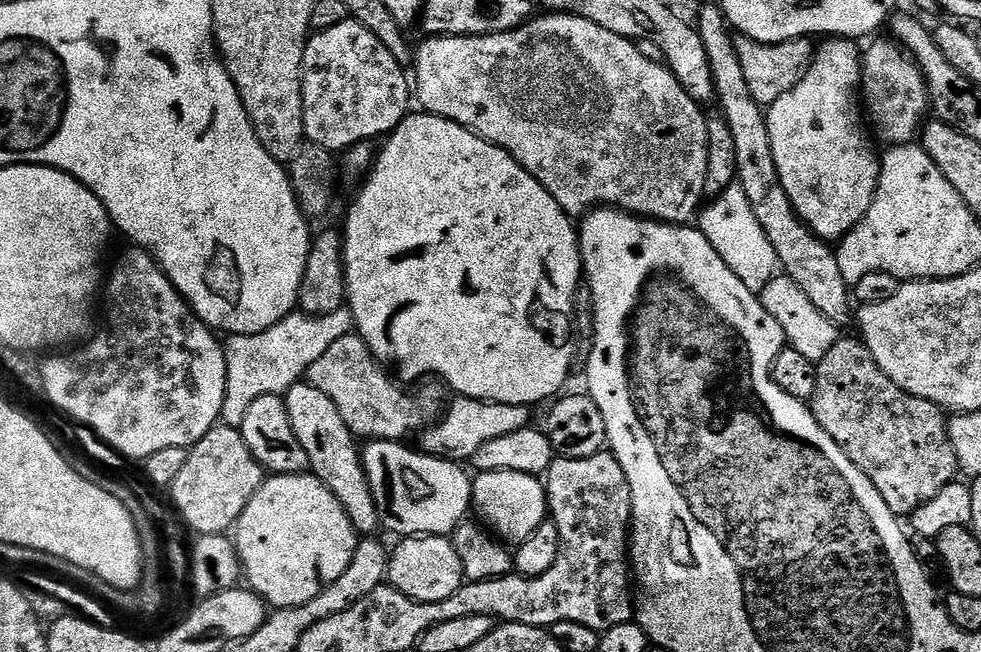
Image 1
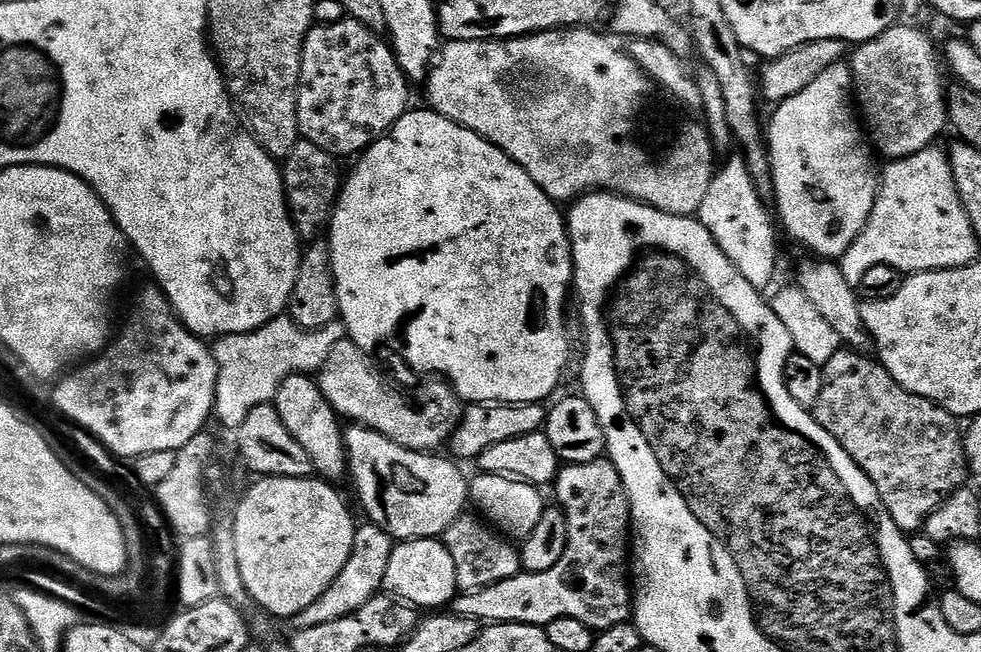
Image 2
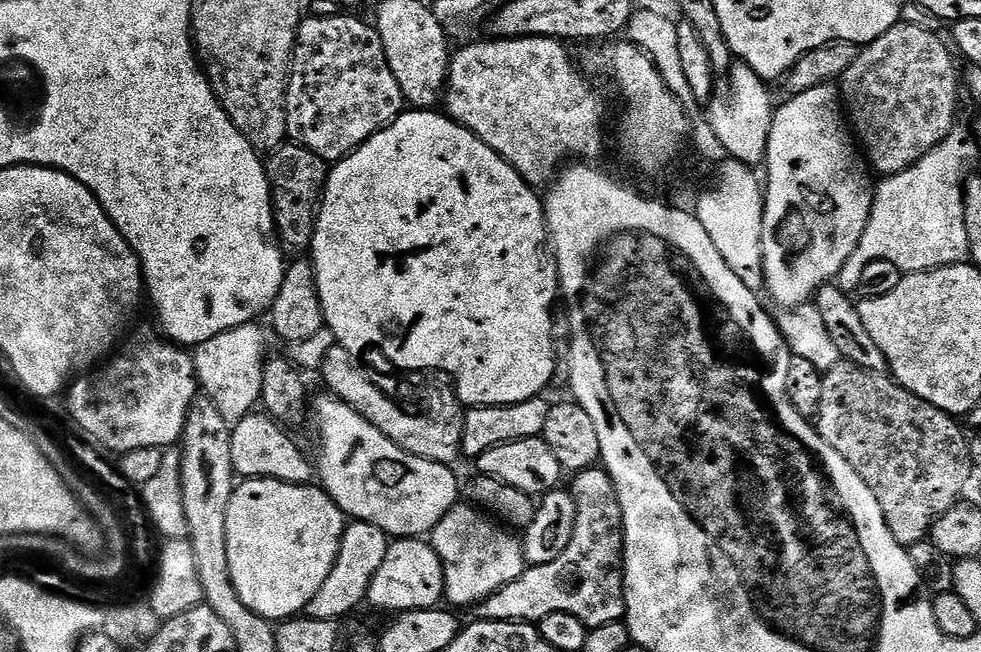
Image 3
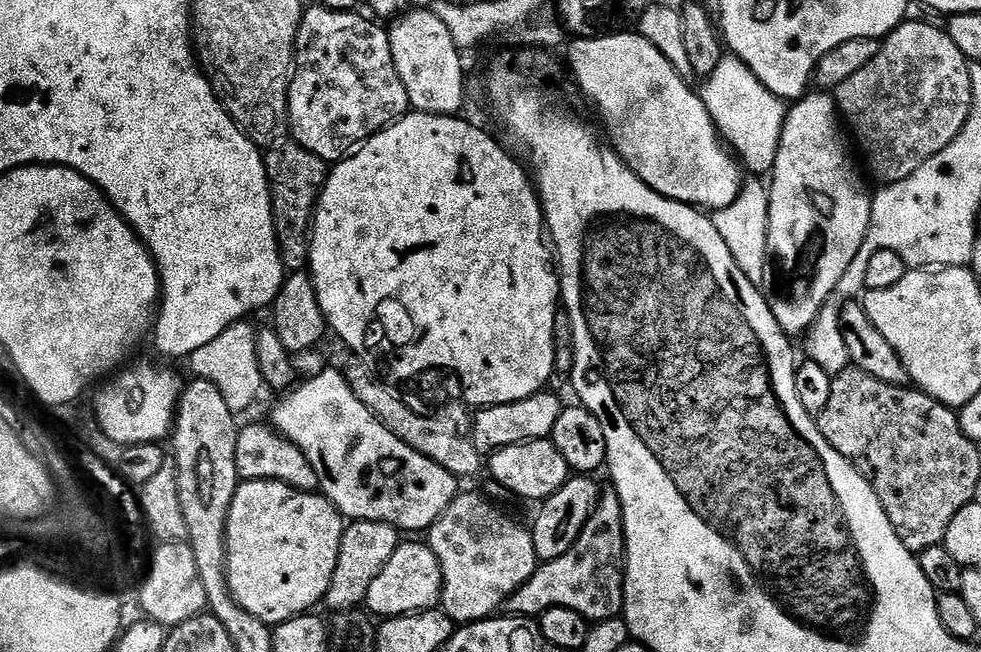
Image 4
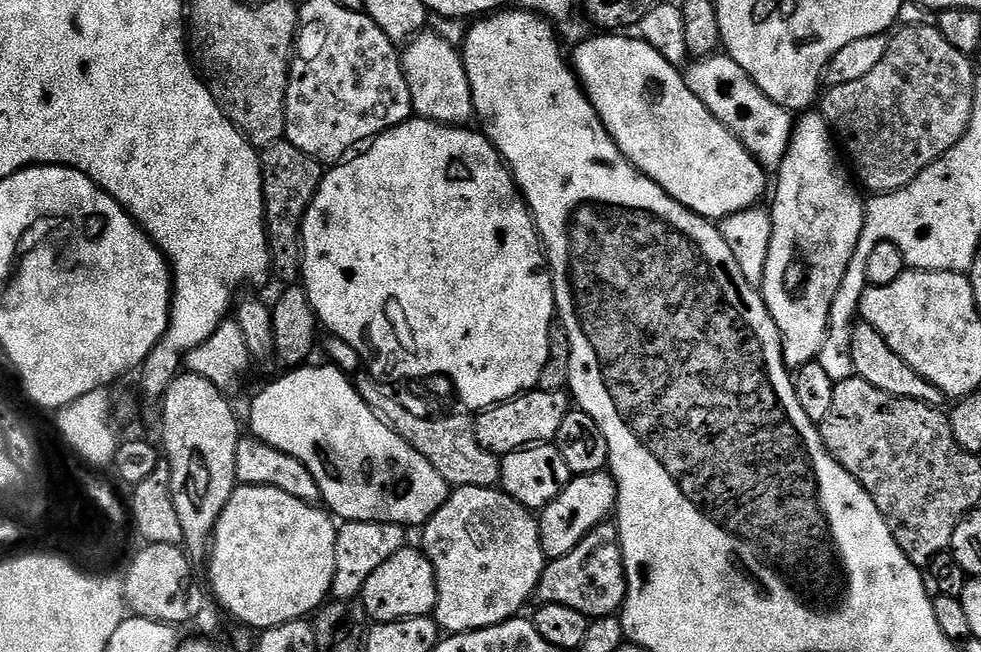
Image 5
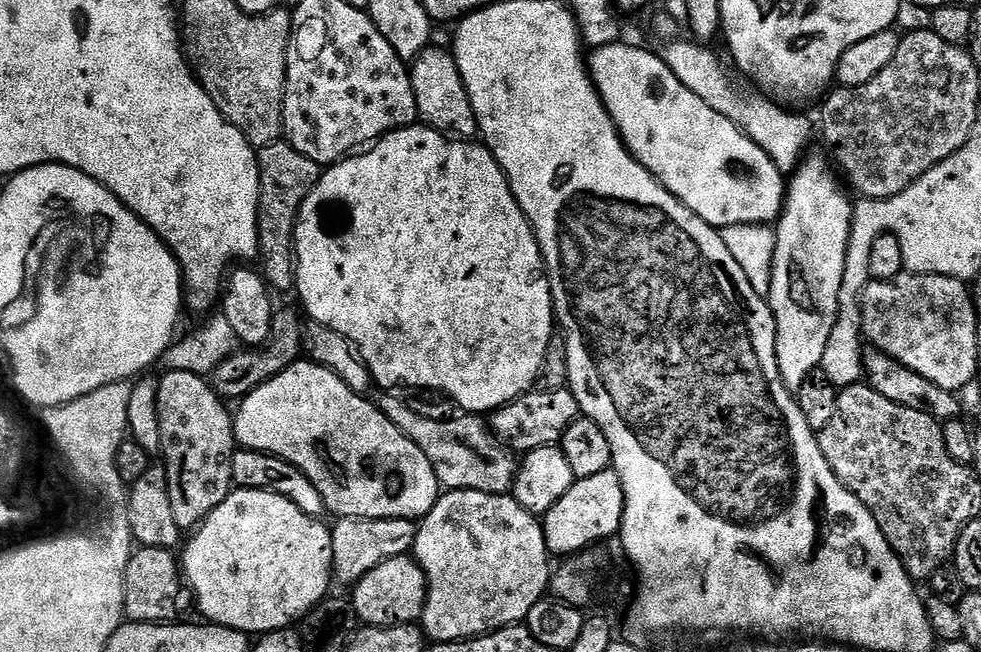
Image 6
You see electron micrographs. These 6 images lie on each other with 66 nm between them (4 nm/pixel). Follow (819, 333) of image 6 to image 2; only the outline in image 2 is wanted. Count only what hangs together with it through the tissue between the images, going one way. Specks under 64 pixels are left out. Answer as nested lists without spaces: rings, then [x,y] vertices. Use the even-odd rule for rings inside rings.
[[[844,62],[830,66],[830,70],[826,70],[823,74],[818,74],[818,78],[814,78],[814,82],[810,82],[810,86],[806,86],[806,90],[802,90],[802,94],[794,94],[790,98],[786,98],[781,104],[775,105],[773,112],[776,113],[773,114],[772,121],[769,124],[767,121],[766,124],[766,147],[768,149],[768,160],[772,164],[772,185],[776,188],[774,205],[776,204],[777,210],[780,211],[780,222],[778,218],[779,227],[780,224],[784,227],[785,234],[794,243],[801,244],[804,248],[809,248],[813,257],[839,258],[844,255],[846,250],[850,250],[850,246],[856,241],[858,234],[862,234],[862,230],[874,210],[876,193],[880,191],[878,168],[876,172],[877,157],[874,155],[874,149],[866,139],[865,129],[854,111],[854,85],[851,67]]]

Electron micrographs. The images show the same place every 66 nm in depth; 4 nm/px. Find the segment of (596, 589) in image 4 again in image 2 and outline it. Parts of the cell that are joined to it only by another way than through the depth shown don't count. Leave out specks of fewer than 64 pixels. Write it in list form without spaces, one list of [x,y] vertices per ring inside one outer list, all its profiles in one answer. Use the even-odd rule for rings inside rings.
[[[601,458],[594,462],[582,462],[581,464],[564,464],[556,474],[554,481],[555,488],[557,500],[555,500],[555,503],[568,520],[568,541],[566,542],[566,550],[562,554],[562,558],[558,558],[558,562],[554,562],[554,566],[550,566],[550,570],[542,570],[541,572],[521,571],[520,575],[511,576],[509,580],[491,584],[473,592],[460,592],[450,605],[450,611],[456,615],[453,617],[460,620],[475,620],[484,626],[494,624],[534,624],[537,626],[547,626],[550,622],[554,622],[558,618],[578,618],[578,622],[582,622],[587,628],[593,630],[626,624],[633,619],[634,592],[630,587],[630,525],[632,522],[632,510],[628,507],[628,495],[626,494],[624,483],[618,474],[618,470],[614,467],[612,461],[607,458]]]

